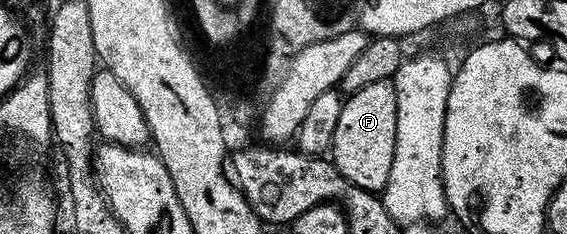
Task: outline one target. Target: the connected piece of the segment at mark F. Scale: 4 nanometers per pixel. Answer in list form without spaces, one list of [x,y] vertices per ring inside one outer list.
[[[392,80],[371,83],[371,87],[363,87],[363,91],[355,91],[344,98],[333,136],[331,160],[352,185],[376,194],[384,190],[395,159],[396,114]]]

